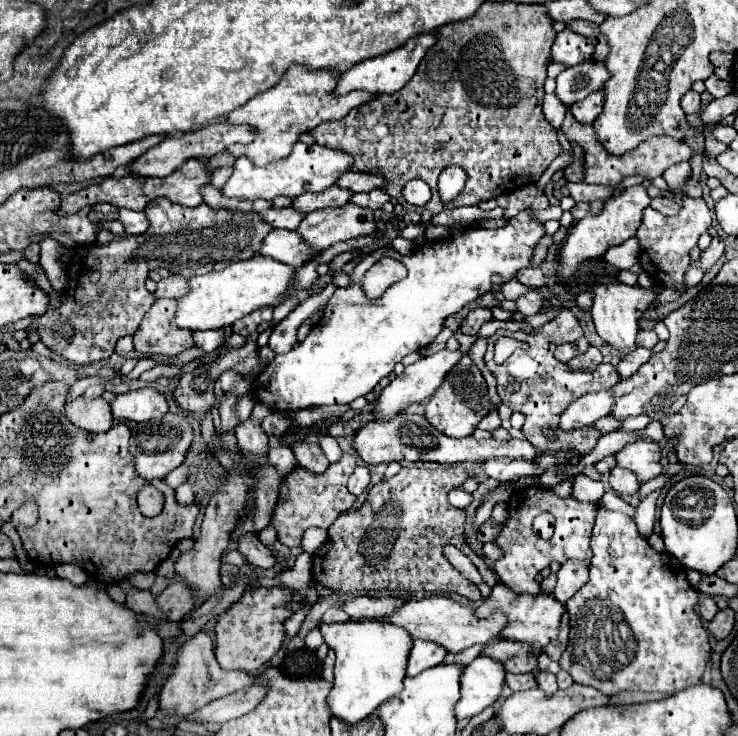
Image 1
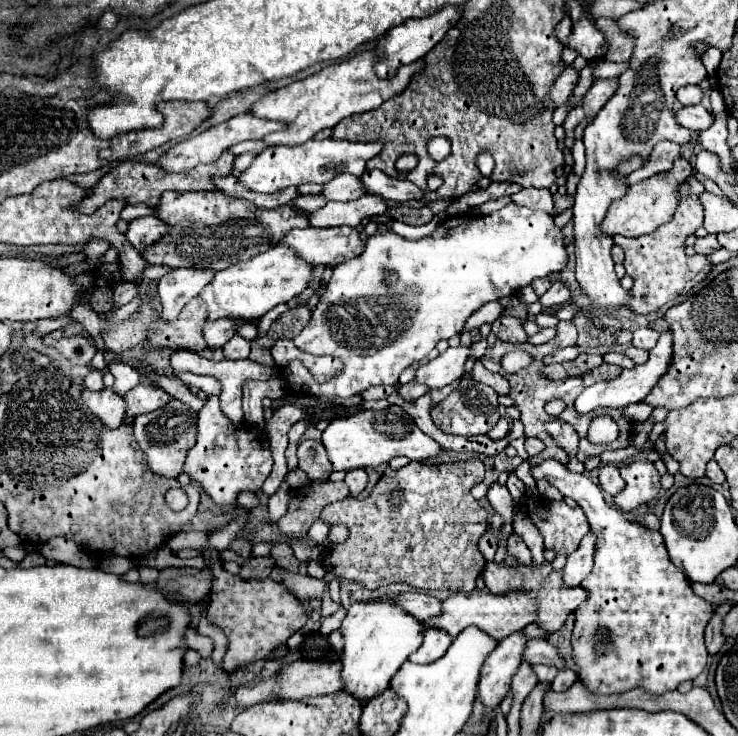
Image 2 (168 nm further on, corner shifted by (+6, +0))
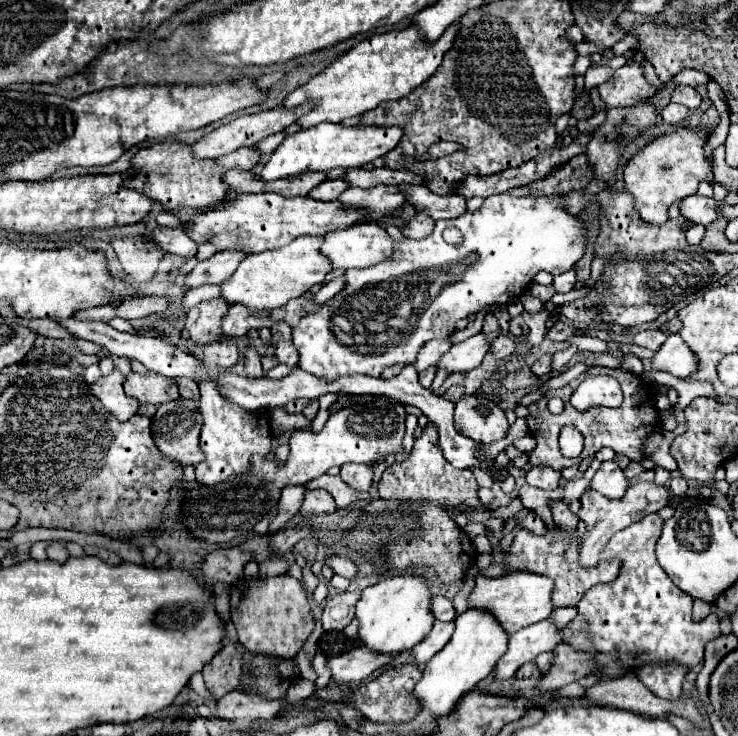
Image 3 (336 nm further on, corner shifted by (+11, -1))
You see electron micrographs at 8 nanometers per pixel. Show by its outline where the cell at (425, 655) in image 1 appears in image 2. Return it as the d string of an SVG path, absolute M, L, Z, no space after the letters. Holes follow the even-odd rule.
M428 629L424 633L424 641L418 651L414 651L408 659L412 663L432 663L444 655L444 651L450 647L452 639L446 631L440 629Z

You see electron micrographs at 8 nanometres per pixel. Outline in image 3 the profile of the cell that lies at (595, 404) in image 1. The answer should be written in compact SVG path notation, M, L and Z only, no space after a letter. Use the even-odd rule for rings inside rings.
M671 334L661 350L653 356L653 368L687 378L697 372L697 356L693 356L693 350L685 344L685 340L681 340L679 334Z

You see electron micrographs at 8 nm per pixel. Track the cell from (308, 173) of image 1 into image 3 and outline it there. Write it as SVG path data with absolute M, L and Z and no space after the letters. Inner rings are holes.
M323 122L313 128L299 130L291 136L287 136L285 142L273 152L269 162L263 166L261 178L265 182L273 182L277 178L301 174L305 170L331 170L337 166L357 168L357 166L373 162L375 158L391 152L399 144L401 136L403 136L403 132L397 126L389 126L389 128L385 128L385 126L351 126L351 128L347 128L343 124Z

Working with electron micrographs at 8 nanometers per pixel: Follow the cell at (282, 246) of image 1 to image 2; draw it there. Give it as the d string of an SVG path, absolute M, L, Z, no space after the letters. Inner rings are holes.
M352 227L294 229L280 239L280 245L290 247L310 265L338 265L364 251L364 243Z

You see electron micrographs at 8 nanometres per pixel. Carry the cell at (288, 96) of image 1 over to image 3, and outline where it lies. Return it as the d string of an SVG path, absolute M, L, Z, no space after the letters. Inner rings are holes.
M455 22L455 26L449 26L447 32L441 36L441 40L437 40L437 44L429 44L429 48L421 44L421 32L417 32L417 28L413 26L385 34L375 34L359 42L355 48L351 48L347 54L335 60L329 68L325 68L321 74L313 76L305 86L291 92L285 98L283 106L293 108L307 100L313 100L315 110L303 114L297 120L301 128L311 128L321 122L343 122L345 118L373 110L385 100L403 98L413 88L429 80L429 76L435 74L445 52L453 46L453 40L457 36L457 24L459 22Z

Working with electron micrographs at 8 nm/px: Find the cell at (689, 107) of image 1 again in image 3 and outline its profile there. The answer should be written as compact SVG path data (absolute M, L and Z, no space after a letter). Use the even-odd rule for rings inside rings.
M677 86L675 92L671 94L671 102L683 104L683 106L695 110L695 108L699 108L699 104L701 104L701 96L699 96L697 90L691 88L691 86Z

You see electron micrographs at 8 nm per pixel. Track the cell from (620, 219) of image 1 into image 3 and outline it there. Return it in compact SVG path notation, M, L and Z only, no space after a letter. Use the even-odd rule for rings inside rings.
M679 128L667 132L645 148L641 148L625 166L625 192L637 200L641 218L649 224L665 224L667 210L675 200L683 200L697 192L701 182L715 182L713 154L705 154L705 146L711 136L711 128Z

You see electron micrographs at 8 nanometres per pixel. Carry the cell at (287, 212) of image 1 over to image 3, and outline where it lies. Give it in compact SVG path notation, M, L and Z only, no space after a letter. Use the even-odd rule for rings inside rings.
M337 178L337 180L325 180L323 184L319 184L309 196L313 196L315 200L337 200L337 196L341 196L341 192L345 192L349 188L349 184L345 184L345 180Z

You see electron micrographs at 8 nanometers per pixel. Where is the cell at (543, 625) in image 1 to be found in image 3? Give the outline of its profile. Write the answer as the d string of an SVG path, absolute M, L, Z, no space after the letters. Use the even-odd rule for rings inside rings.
M579 520L577 530L573 534L567 534L563 528L553 526L547 528L545 536L537 536L529 530L519 530L515 534L515 542L505 556L505 566L511 570L527 570L543 576L555 578L555 590L553 590L553 604L559 606L575 606L583 594L593 588L595 584L605 584L617 578L617 572L621 570L621 560L607 560L603 564L597 564L593 568L581 568L577 564L577 544L581 544L581 536L585 534L585 522Z

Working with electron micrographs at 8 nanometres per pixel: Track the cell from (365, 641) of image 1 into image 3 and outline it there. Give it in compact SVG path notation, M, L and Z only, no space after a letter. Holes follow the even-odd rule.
M423 576L383 578L377 584L365 588L355 612L363 646L369 646L381 654L411 650L419 640L423 640L425 634L429 634L429 628L433 628L435 618L431 612L431 598L431 580Z

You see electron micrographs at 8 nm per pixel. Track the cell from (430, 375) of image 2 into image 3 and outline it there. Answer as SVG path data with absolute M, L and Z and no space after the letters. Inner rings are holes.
M475 334L463 342L451 346L451 350L439 360L437 368L447 368L449 372L467 372L477 368L489 350L489 340L485 334Z

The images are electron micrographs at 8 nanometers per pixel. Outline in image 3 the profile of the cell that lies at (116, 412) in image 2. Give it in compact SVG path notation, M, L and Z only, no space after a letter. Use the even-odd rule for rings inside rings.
M117 368L109 376L101 376L91 386L91 390L103 402L103 406L113 416L117 416L121 422L129 420L139 408L139 404L131 396L125 396L125 392L123 392L123 374Z

